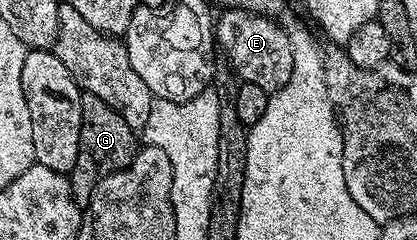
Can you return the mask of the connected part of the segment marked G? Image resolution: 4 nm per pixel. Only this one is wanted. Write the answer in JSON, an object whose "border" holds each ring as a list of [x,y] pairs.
{"border":[[[84,93],[80,96],[80,104],[82,133],[78,141],[78,161],[74,161],[74,169],[68,175],[68,184],[74,201],[87,205],[94,189],[98,189],[103,179],[110,177],[110,173],[118,173],[130,165],[138,150],[138,135],[130,129],[130,125],[126,125],[124,118],[114,108],[102,101],[102,97]]]}

